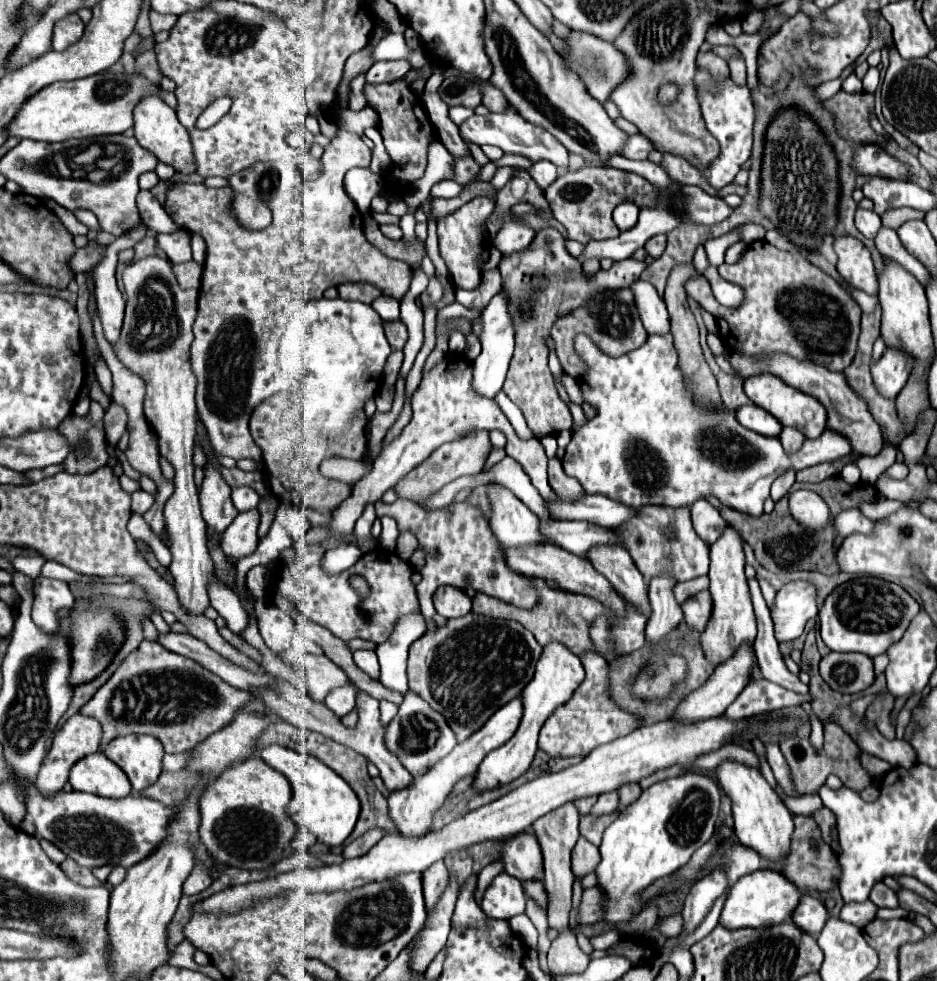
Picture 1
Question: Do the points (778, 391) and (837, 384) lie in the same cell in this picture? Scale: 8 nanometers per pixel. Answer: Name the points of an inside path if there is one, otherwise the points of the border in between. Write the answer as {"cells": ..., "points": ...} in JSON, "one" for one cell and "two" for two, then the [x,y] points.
{"cells":"two","points":[[744,379],[769,372],[774,376],[779,376],[779,379],[784,380],[790,386],[799,388],[802,392],[813,396],[826,409],[827,429]]}

